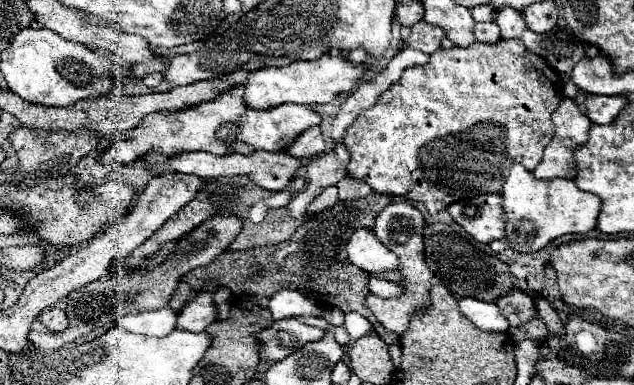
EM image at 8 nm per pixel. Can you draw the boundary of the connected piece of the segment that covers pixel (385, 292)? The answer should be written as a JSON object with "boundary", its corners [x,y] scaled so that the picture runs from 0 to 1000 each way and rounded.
{"boundary":[[[584,722],[580,748],[584,748],[584,758],[590,758],[603,774],[615,774],[615,769],[631,764],[631,743],[625,743],[621,732],[612,732],[612,727],[599,727],[599,722]]]}

